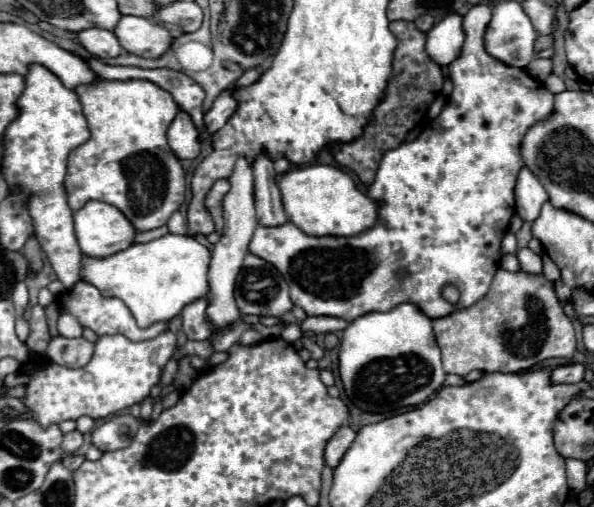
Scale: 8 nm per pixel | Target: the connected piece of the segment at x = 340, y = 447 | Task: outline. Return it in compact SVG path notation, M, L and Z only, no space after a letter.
M343 425L343 427L329 439L329 443L327 443L327 447L325 447L325 463L327 463L327 467L335 469L335 467L339 465L341 457L345 455L345 451L347 451L349 445L353 443L353 439L355 439L355 431L353 431L351 427L347 427L347 425Z

